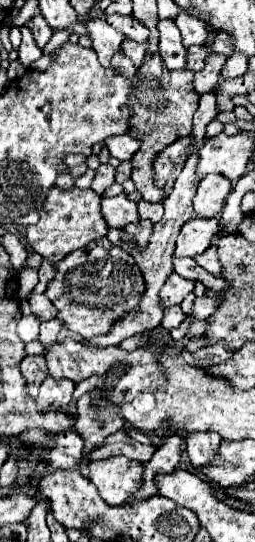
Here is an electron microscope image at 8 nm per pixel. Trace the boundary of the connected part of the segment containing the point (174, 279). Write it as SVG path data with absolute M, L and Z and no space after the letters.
M172 272L172 276L166 280L166 286L160 290L164 306L180 304L182 298L194 290L194 284L196 284L196 280L188 280L188 278L182 278L180 274Z

